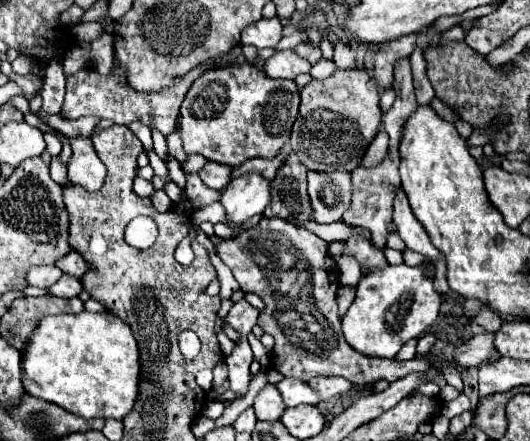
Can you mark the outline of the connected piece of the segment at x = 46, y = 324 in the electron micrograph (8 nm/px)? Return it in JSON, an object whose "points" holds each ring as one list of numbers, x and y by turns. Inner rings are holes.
{"points":[[111,312,51,314,39,320,23,350,23,388,75,416,121,420,135,404,139,350,131,328]]}

